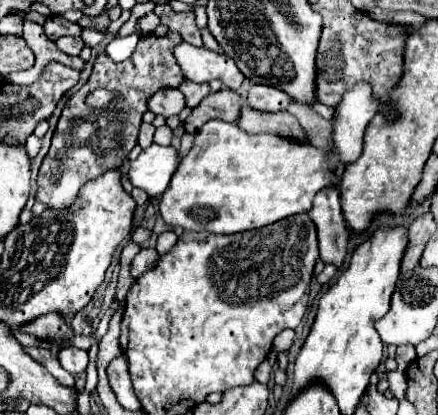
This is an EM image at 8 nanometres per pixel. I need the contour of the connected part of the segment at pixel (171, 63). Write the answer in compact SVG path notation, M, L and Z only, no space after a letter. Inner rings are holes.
M169 32L163 38L147 36L137 44L131 58L119 64L109 60L105 54L97 56L91 78L79 92L75 92L75 96L69 98L67 106L63 108L63 114L59 118L59 124L51 140L51 148L39 168L35 202L41 202L53 210L63 210L71 206L71 202L75 202L85 182L91 182L99 178L101 172L121 164L121 160L137 144L139 124L143 112L147 110L149 96L159 88L179 86L183 80L183 72L173 58L173 46L179 44L179 40L181 40L179 34L175 32ZM99 86L109 90L119 90L119 94L123 96L119 102L121 108L117 108L115 114L107 114L107 112L93 114L93 116L89 114L89 108L85 106L83 100L91 90Z

